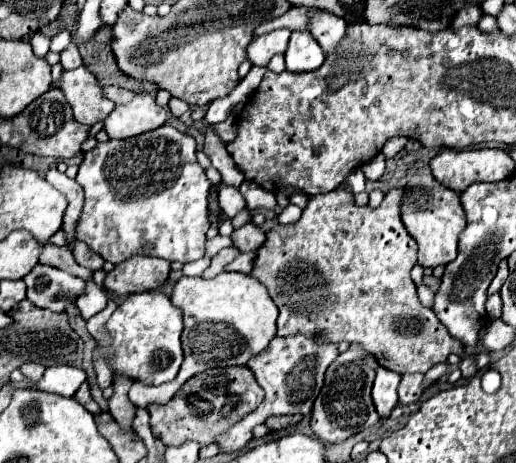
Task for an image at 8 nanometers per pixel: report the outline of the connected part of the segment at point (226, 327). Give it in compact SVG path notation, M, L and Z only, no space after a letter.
M219 273L213 279L203 277L181 277L173 287L171 295L173 305L183 309L183 365L177 377L171 383L163 383L159 387L149 387L141 383L133 383L129 391L129 399L137 407L149 407L151 403L167 403L181 385L193 375L213 369L213 367L231 367L245 365L251 357L263 351L273 335L277 333L277 305L269 297L267 289L245 273Z

